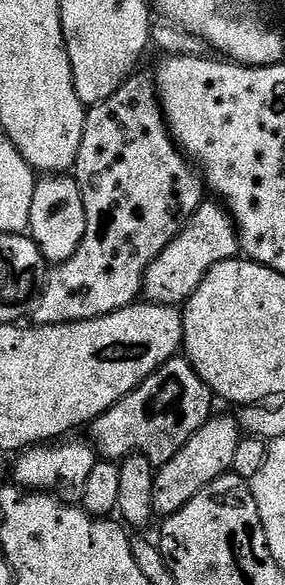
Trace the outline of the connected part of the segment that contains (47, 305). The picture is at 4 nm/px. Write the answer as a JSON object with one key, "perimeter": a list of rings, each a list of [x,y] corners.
{"perimeter":[[[133,75],[130,77],[112,97],[105,99],[105,103],[90,106],[87,109],[85,131],[81,135],[81,151],[77,151],[77,159],[73,170],[73,176],[81,191],[81,199],[85,203],[85,239],[81,243],[77,255],[73,255],[73,259],[69,259],[64,265],[54,266],[48,272],[47,280],[43,282],[43,294],[40,295],[39,304],[33,310],[33,317],[36,317],[34,320],[40,325],[64,325],[70,321],[92,321],[95,317],[104,317],[113,311],[136,304],[143,292],[143,277],[147,273],[147,268],[173,243],[175,237],[183,231],[183,228],[205,200],[204,178],[196,172],[192,162],[187,160],[179,146],[175,144],[171,136],[171,130],[168,129],[167,121],[163,117],[163,110],[159,103],[159,95],[154,80],[150,76],[139,76]]]}

